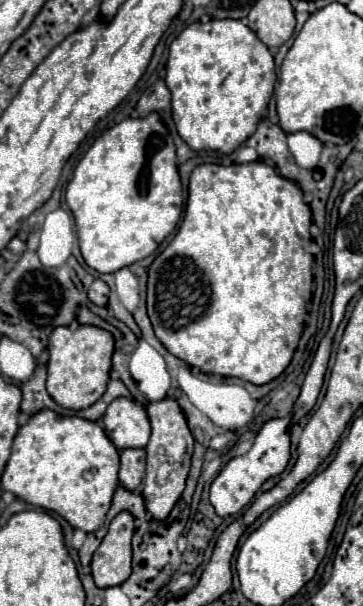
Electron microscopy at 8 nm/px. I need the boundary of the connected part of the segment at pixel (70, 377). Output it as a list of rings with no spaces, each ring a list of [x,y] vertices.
[[[81,325],[79,329],[59,327],[49,337],[49,363],[47,363],[47,391],[53,401],[65,409],[87,409],[101,399],[109,381],[113,355],[113,337],[111,333]]]

